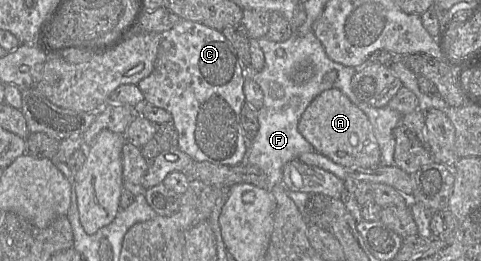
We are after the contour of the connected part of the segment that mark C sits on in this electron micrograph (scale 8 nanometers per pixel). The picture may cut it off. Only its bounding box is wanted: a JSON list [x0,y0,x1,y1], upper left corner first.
[137,19,249,166]

